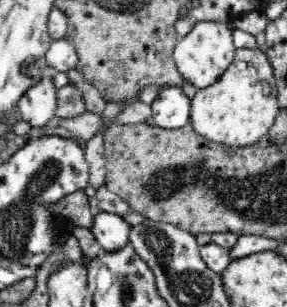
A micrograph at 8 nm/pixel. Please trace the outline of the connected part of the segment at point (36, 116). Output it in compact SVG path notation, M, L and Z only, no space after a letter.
M48 69L16 104L18 118L32 127L45 126L55 116L57 87L53 81L55 73Z

